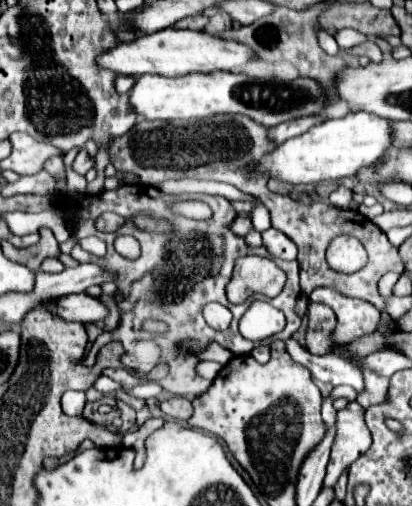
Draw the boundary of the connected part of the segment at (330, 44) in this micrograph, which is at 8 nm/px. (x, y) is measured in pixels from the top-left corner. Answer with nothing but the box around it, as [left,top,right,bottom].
[318,30,340,56]

